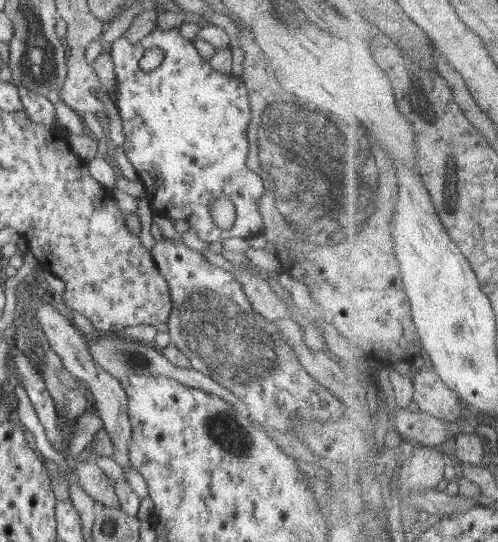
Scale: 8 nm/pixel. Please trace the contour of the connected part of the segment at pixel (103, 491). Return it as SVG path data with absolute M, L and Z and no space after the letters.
M93 460L79 463L75 473L80 488L84 489L94 502L98 501L104 506L114 508L120 506L113 483L108 480L106 473L102 472Z

